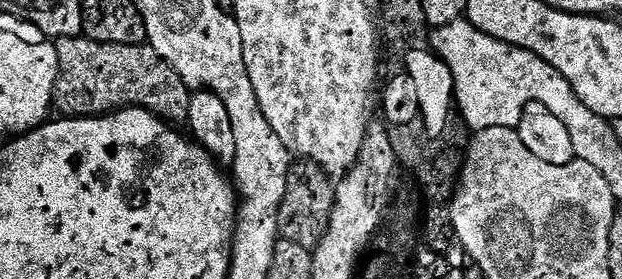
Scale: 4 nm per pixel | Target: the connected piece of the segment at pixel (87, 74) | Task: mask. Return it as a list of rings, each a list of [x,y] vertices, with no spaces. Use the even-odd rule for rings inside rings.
[[[82,36],[65,37],[56,44],[57,55],[59,56],[59,73],[55,77],[54,108],[60,109],[62,116],[67,119],[101,117],[114,113],[121,109],[132,107],[146,110],[160,119],[168,119],[179,109],[179,100],[185,94],[185,86],[179,76],[173,70],[166,67],[159,67],[154,73],[150,65],[137,61],[131,55],[126,63],[123,57],[125,53],[122,45],[99,45],[96,41],[89,41]]]

